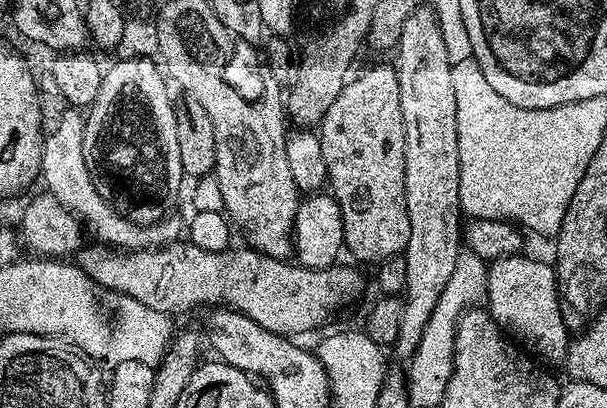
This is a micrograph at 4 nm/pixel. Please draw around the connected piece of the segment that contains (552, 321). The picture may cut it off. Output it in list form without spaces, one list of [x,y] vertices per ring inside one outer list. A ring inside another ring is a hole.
[[[524,256],[500,257],[487,266],[486,308],[505,334],[511,335],[517,342],[524,341],[523,348],[529,354],[535,355],[541,362],[549,361],[544,362],[549,366],[563,366],[570,332],[560,314],[562,302],[556,287],[556,270],[549,262],[547,265],[544,261],[531,261]]]

